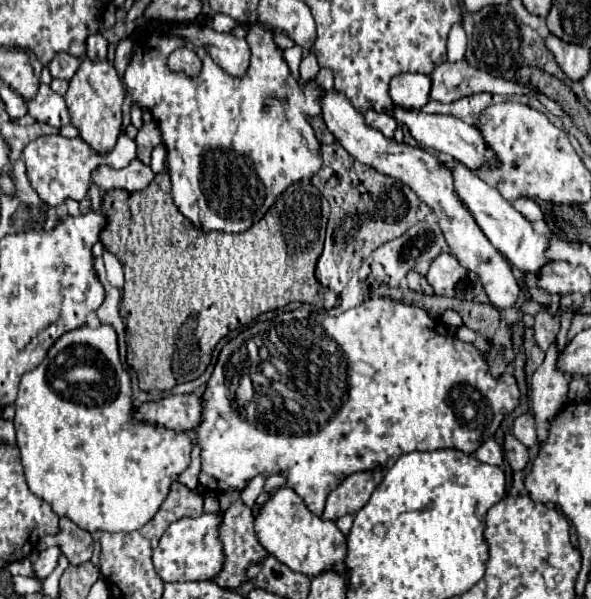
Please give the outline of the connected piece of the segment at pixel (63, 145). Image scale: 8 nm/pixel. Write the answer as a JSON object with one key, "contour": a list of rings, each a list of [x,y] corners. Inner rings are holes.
{"contour":[[[62,135],[38,137],[38,139],[30,141],[22,151],[28,181],[30,181],[32,189],[38,193],[38,197],[50,207],[64,205],[66,199],[82,201],[86,191],[88,191],[88,185],[90,185],[90,173],[96,167],[108,165],[108,167],[114,167],[114,169],[122,169],[122,167],[130,165],[130,161],[134,157],[136,157],[136,143],[128,135],[120,135],[114,149],[108,151],[108,153],[96,153],[80,137],[68,139],[68,137],[62,137]]]}

